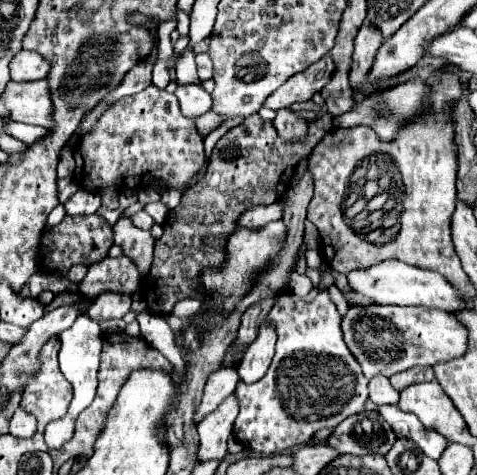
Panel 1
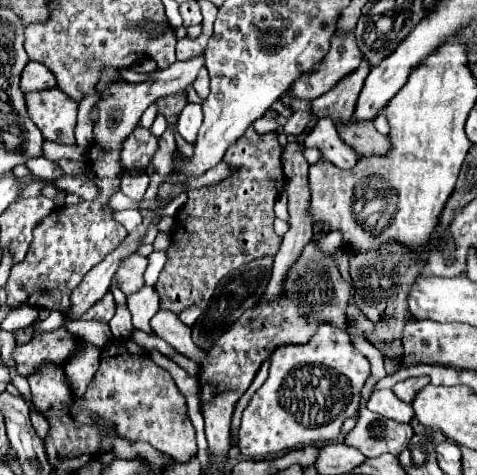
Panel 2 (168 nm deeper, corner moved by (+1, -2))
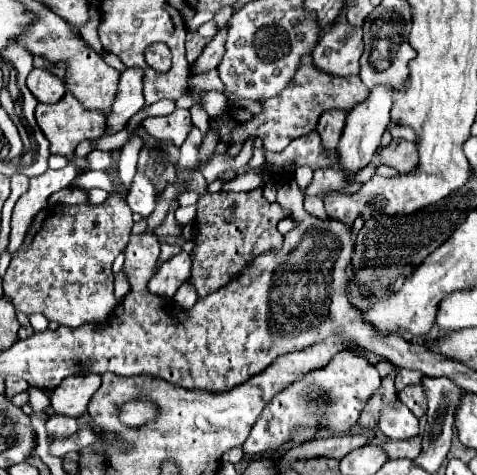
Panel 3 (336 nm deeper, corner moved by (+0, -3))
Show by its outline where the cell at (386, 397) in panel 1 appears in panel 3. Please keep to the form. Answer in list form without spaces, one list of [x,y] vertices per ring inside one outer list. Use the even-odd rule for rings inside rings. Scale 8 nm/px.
[[[399,399],[389,405],[383,405],[377,429],[393,439],[407,439],[419,433],[417,417]]]

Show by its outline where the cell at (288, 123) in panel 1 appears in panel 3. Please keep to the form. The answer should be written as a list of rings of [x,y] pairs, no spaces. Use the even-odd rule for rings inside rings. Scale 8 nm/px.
[[[374,157],[369,165],[355,171],[355,173],[347,173],[347,171],[331,167],[316,169],[309,187],[303,193],[305,193],[305,197],[311,197],[311,195],[323,195],[329,189],[345,189],[345,187],[349,187],[353,183],[365,183],[369,177],[373,177],[375,169],[381,164],[379,159]]]

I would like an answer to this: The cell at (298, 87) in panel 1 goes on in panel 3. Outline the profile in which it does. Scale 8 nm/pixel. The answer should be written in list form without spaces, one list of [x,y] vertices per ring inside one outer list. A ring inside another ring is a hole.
[[[335,21],[319,39],[313,51],[313,65],[335,77],[351,77],[359,73],[359,57],[363,53],[363,33],[347,21]]]

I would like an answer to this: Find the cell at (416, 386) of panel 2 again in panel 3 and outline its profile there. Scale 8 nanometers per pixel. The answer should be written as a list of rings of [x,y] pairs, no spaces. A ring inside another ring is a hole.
[[[421,383],[419,385],[409,385],[403,391],[399,391],[399,399],[411,409],[411,413],[415,417],[425,415],[425,411],[427,411],[427,395],[425,395],[425,389],[423,389]]]

